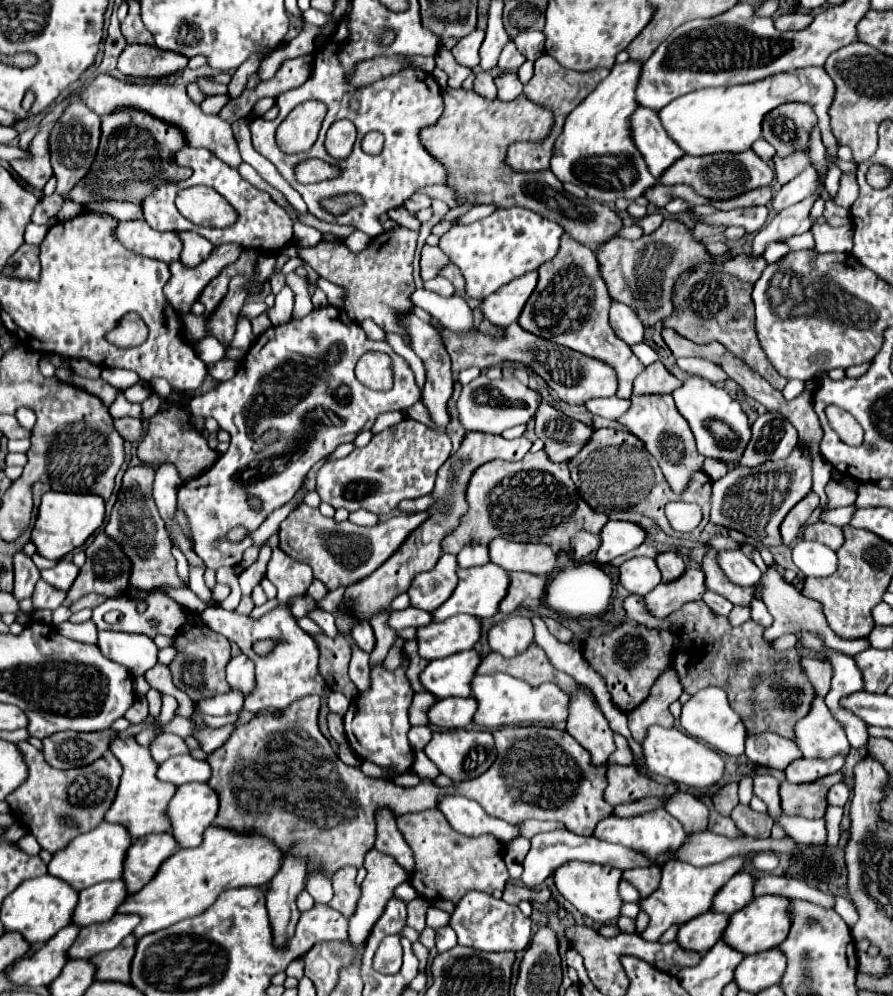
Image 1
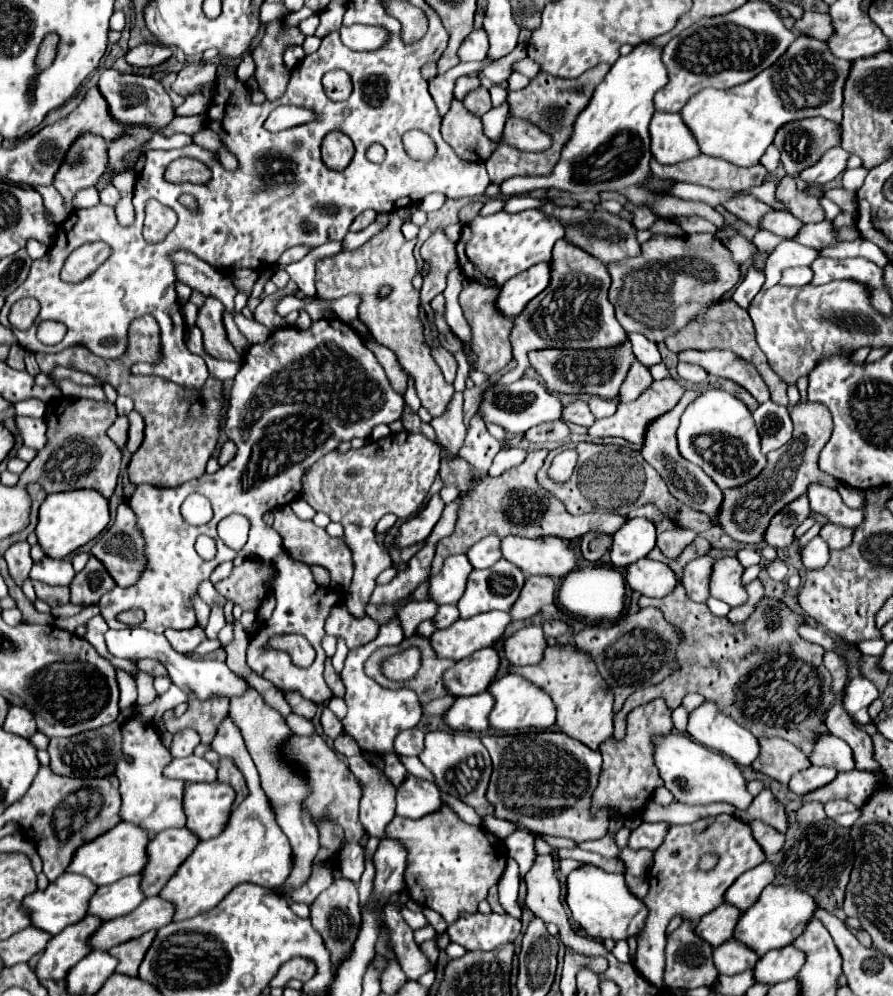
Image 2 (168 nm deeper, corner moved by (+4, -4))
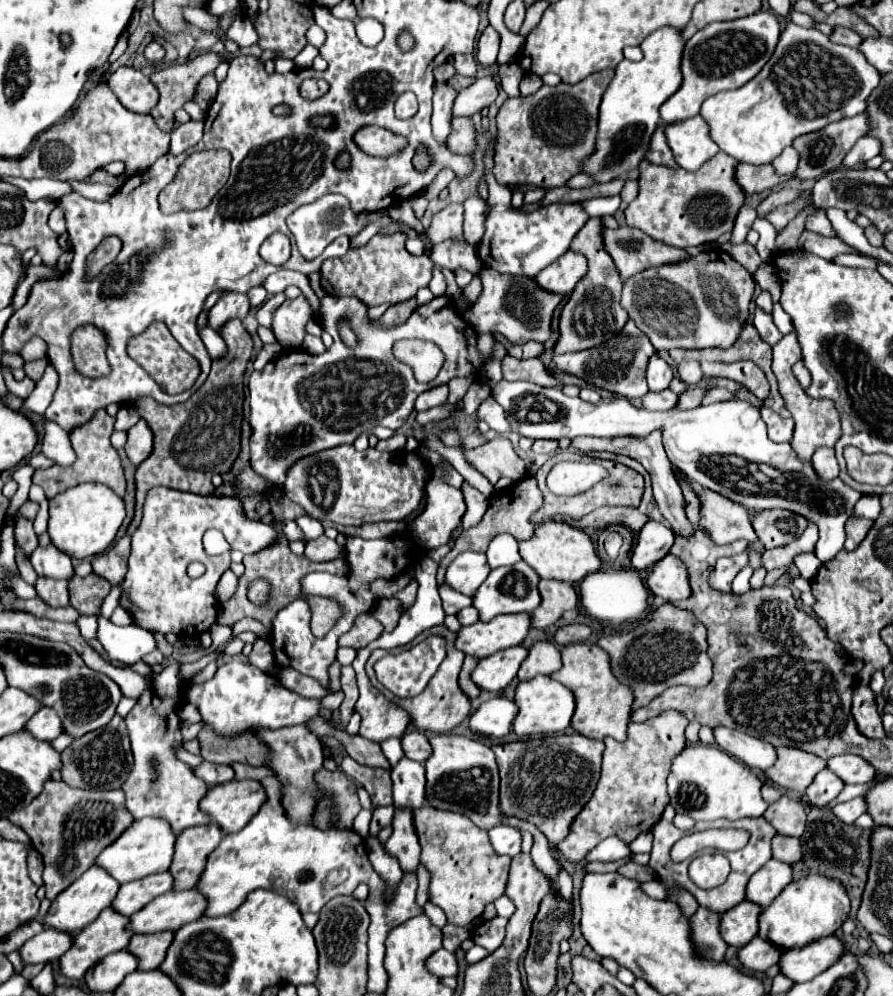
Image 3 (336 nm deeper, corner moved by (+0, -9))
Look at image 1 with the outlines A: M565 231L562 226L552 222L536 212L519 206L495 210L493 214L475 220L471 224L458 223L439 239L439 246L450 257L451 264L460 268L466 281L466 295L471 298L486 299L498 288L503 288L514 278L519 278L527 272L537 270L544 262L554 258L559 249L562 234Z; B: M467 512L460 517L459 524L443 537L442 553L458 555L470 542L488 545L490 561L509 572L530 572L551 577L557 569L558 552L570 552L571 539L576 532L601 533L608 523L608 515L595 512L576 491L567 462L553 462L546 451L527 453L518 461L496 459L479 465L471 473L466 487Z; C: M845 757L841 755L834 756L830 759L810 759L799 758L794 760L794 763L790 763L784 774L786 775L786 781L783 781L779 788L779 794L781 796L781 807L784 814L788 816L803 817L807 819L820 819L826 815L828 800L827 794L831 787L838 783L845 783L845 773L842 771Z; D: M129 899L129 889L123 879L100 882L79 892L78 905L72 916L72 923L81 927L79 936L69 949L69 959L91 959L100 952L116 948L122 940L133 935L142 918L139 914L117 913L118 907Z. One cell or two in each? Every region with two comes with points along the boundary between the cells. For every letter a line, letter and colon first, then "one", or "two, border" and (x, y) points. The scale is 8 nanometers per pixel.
A: one
B: two, border (488, 545), (499, 536), (513, 541), (547, 543), (557, 552)
C: two, border (841, 770), (808, 782), (786, 781)
D: two, border (117, 914), (105, 921), (89, 923), (81, 927)

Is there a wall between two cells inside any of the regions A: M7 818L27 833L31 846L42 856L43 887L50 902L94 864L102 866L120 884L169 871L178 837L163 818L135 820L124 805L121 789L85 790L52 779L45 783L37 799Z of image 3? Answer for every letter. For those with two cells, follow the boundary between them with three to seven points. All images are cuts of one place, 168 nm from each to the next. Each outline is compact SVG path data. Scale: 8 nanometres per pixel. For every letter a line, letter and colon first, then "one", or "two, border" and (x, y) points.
A: two, border (135, 820), (116, 840), (99, 853), (95, 858), (96, 863)

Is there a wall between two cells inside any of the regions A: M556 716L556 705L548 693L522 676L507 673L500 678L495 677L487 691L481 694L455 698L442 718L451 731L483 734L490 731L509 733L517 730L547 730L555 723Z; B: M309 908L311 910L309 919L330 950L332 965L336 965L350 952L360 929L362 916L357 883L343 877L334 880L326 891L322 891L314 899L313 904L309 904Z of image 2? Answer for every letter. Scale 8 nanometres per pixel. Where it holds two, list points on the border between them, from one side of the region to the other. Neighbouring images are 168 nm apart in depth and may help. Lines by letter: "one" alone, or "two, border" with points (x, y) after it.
A: two, border (486, 691), (493, 698), (493, 705), (487, 715), (487, 724), (490, 730)
B: one

